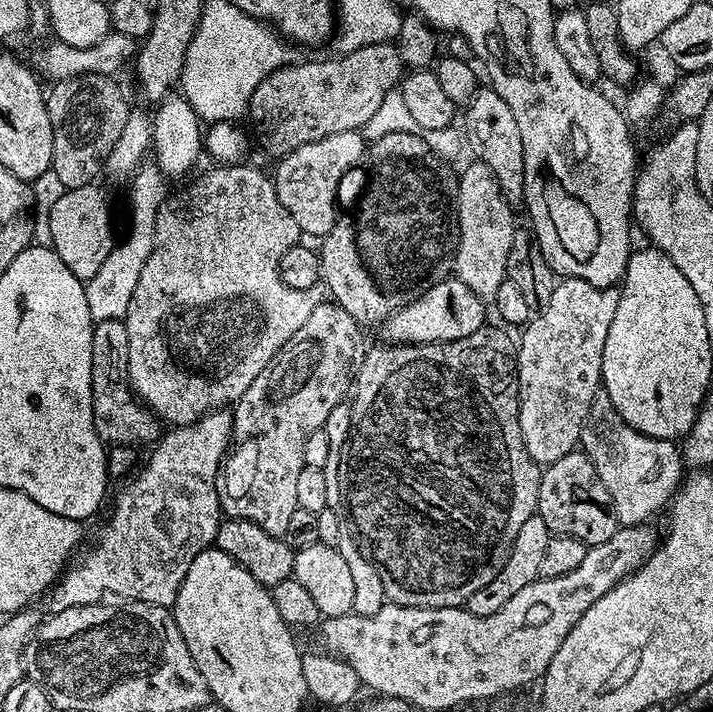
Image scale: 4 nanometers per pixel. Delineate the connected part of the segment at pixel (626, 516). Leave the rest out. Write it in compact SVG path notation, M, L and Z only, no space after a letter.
M597 394L590 406L590 414L582 426L579 447L590 458L590 462L594 462L598 478L602 478L606 491L612 495L616 519L624 526L635 526L651 521L651 516L660 507L663 509L676 495L676 489L680 487L686 475L686 464L682 459L681 449L673 441L650 438L634 430L620 417L618 410L614 410L610 398L603 394Z

